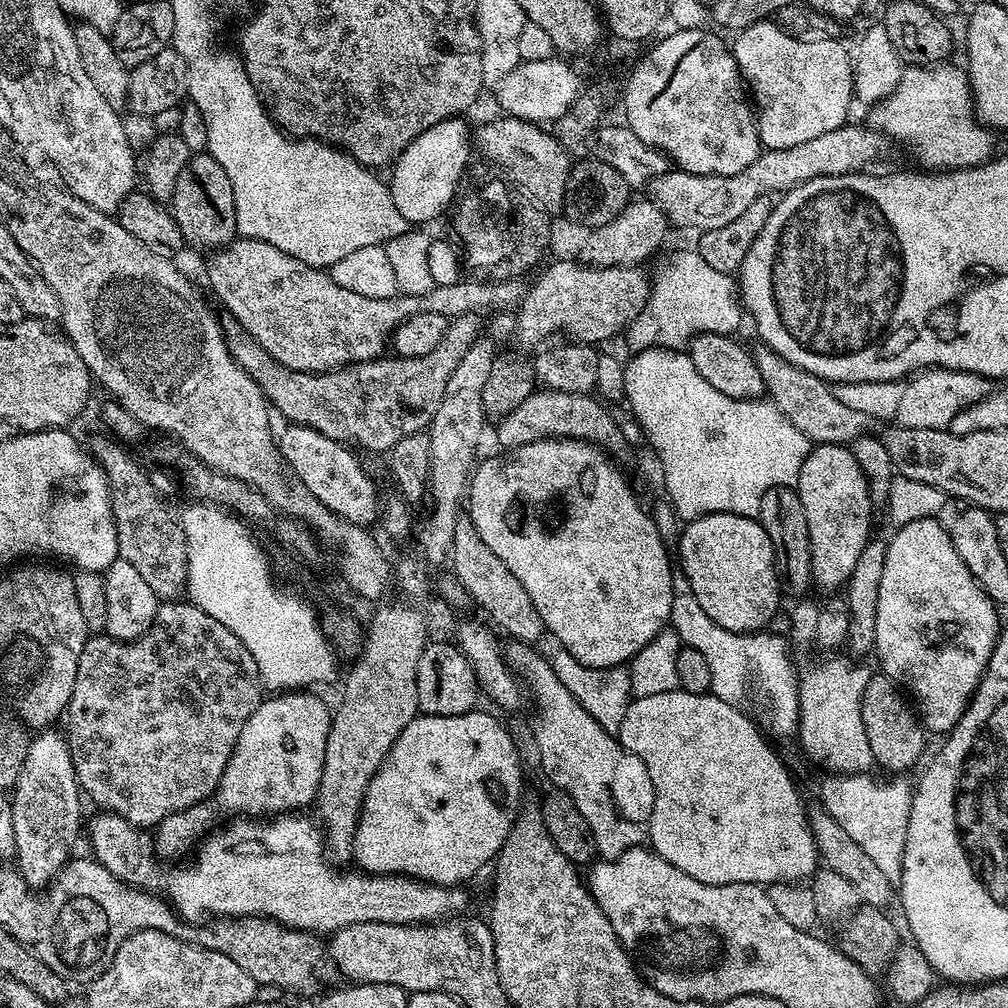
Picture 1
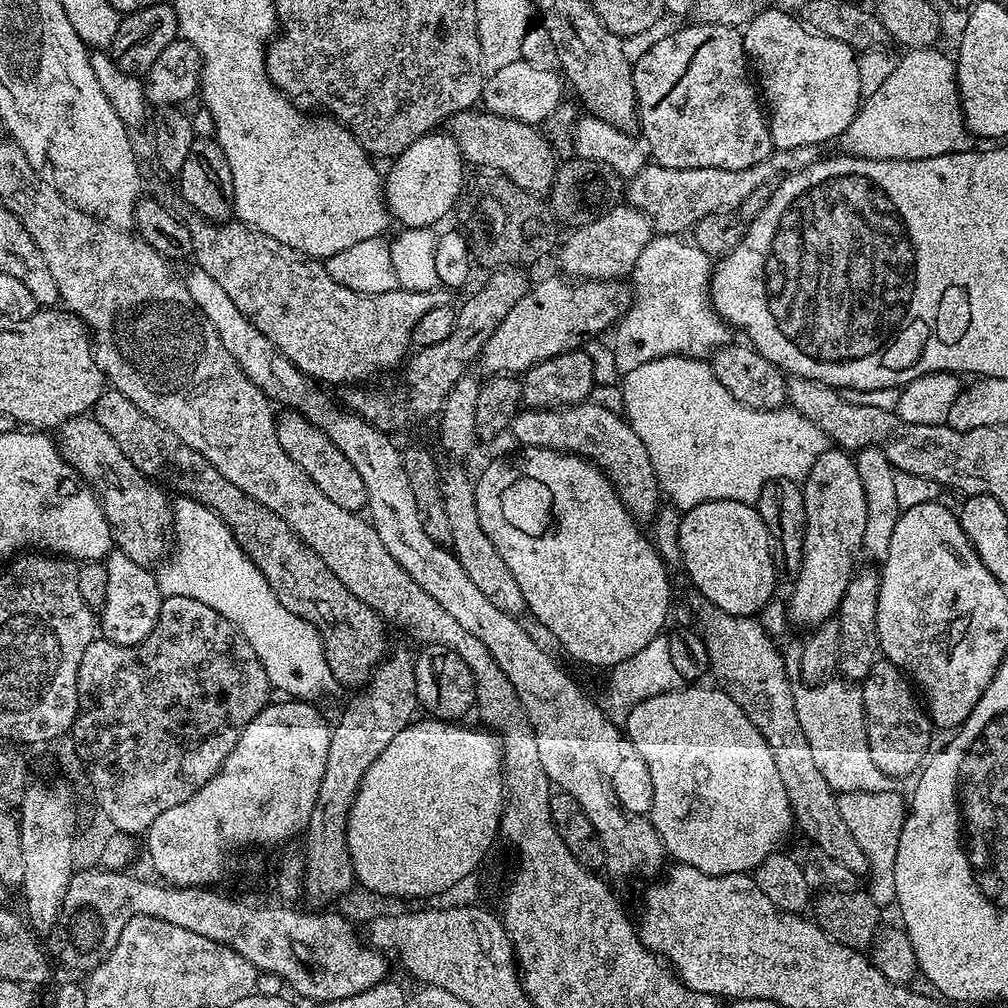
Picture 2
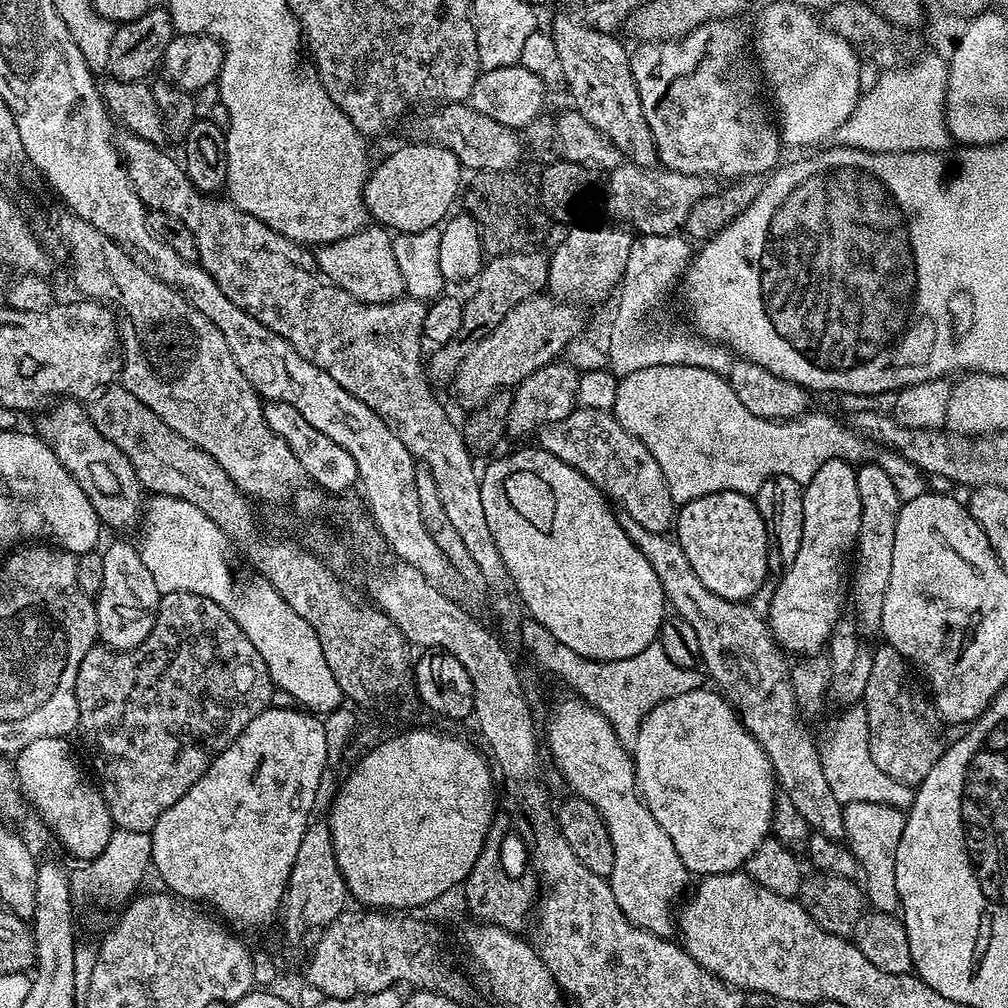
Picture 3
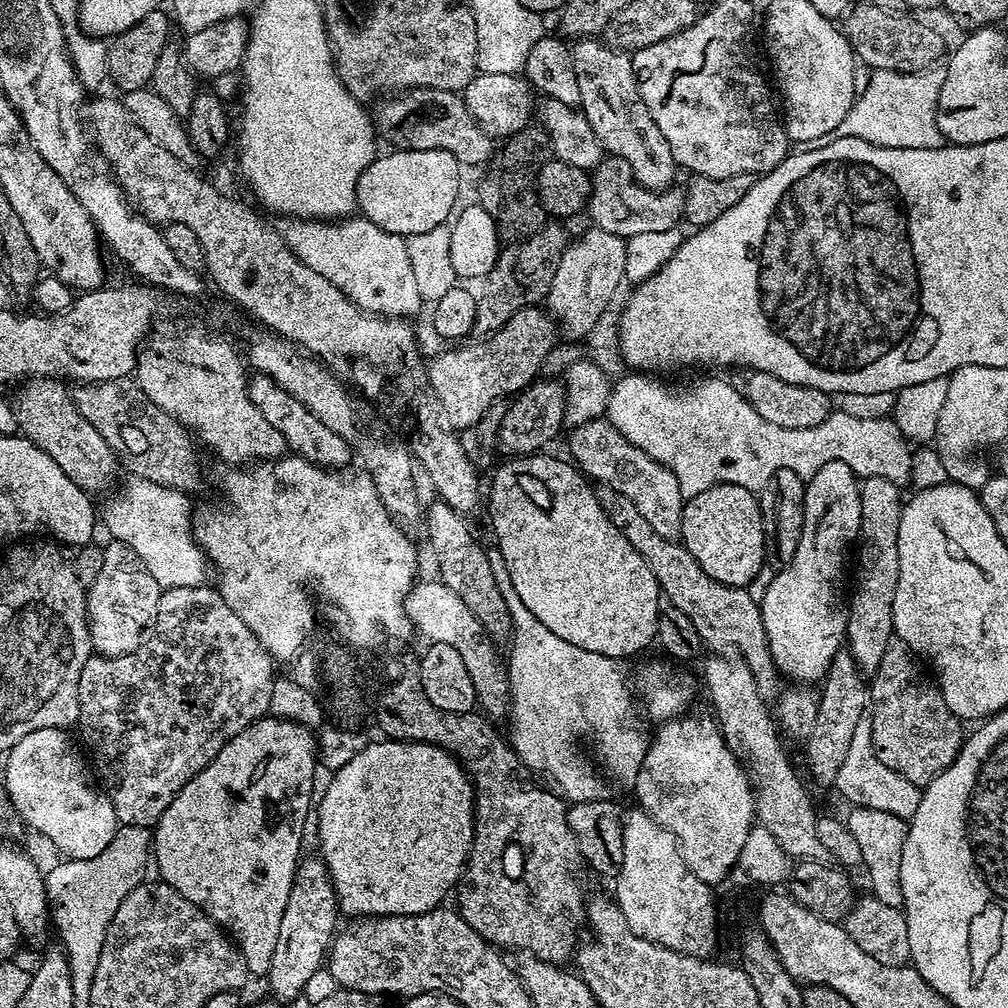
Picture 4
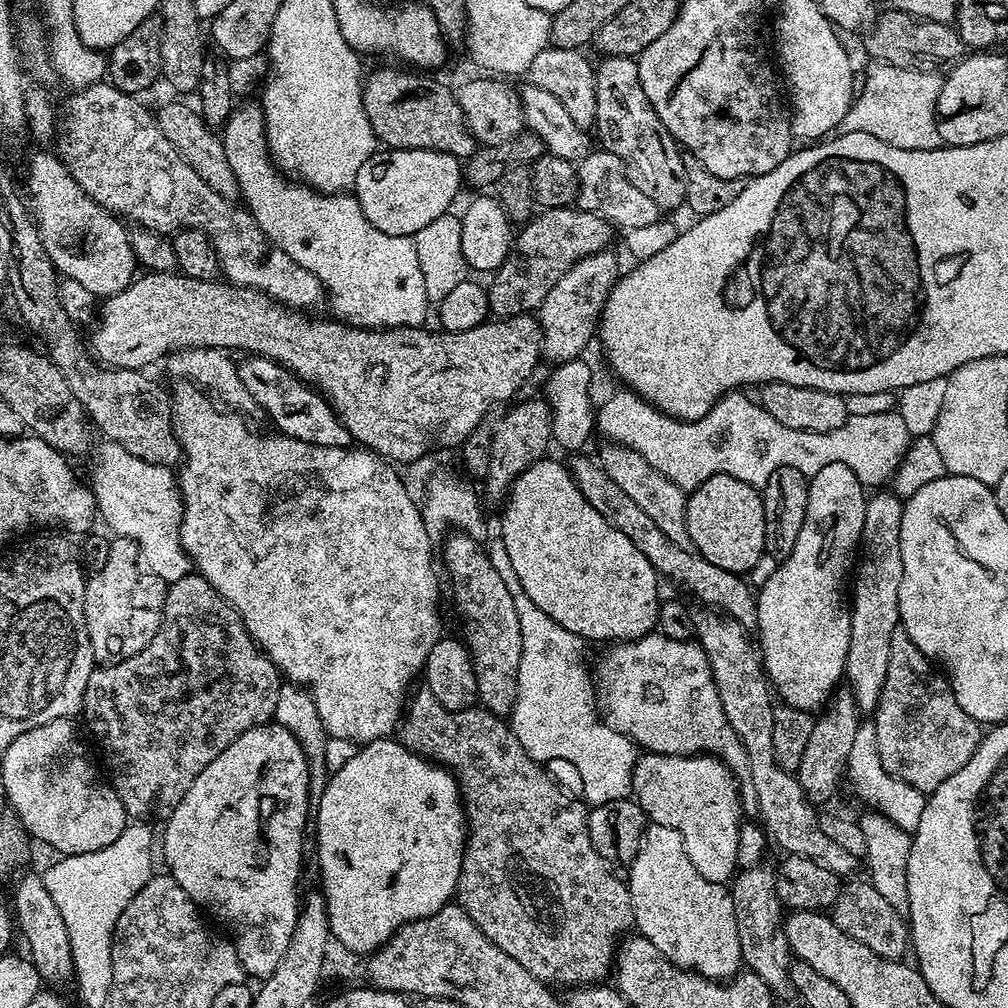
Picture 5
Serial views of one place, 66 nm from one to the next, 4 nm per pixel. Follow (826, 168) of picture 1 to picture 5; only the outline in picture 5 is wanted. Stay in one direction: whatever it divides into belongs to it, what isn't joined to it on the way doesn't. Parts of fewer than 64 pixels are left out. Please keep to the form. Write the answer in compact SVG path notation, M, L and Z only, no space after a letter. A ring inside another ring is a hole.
M603 150L589 151L576 164L578 176L578 194L576 195L575 207L583 212L598 214L609 220L617 229L625 230L630 227L642 226L646 223L654 223L661 219L662 210L630 178L626 178L626 170L622 158L618 154L610 154Z

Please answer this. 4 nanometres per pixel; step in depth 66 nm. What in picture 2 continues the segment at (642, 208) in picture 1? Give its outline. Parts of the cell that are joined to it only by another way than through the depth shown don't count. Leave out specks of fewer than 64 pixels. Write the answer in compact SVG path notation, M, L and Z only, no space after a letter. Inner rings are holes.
M627 202L612 207L602 218L567 233L568 241L561 243L560 264L567 275L582 280L618 280L627 277L635 266L642 249L652 240L652 223Z

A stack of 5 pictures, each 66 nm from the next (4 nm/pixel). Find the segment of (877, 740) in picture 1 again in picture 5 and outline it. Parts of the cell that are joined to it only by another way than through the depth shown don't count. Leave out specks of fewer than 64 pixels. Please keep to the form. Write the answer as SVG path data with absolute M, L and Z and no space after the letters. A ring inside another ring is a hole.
M902 626L896 628L894 638L890 638L890 663L886 665L886 682L882 682L882 694L878 698L874 721L877 728L878 753L886 773L901 779L902 782L908 782L925 794L931 794L938 786L942 786L942 782L946 782L946 778L950 778L950 774L958 774L958 770L962 770L962 766L966 766L966 762L970 762L970 754L974 754L974 750L980 745L982 735L982 725L974 718L970 718L970 714L966 714L966 710L962 710L962 706L958 706L958 698L954 698L952 688L948 685L947 675L933 661L929 660L926 654L922 654L922 650L918 650L918 646L914 646L910 634L906 634L906 630Z

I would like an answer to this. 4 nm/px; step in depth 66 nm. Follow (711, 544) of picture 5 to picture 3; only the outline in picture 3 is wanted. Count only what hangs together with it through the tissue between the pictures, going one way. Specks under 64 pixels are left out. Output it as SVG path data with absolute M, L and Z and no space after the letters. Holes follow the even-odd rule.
M715 492L679 505L674 521L674 539L682 546L686 558L690 558L694 574L702 578L702 586L718 594L718 598L751 601L751 596L763 586L764 579L769 579L768 535L762 514L751 496L743 496L740 492Z

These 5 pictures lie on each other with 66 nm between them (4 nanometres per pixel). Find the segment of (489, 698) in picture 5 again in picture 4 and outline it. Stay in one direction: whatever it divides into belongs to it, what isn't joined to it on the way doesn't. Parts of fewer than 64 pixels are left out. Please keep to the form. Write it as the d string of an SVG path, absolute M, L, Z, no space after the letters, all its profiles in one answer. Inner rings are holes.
M433 499L428 508L428 517L424 520L424 528L428 531L428 540L432 543L432 556L436 559L439 579L443 580L466 606L474 613L474 618L482 622L489 636L507 637L512 631L510 610L506 606L506 598L502 598L502 590L498 590L498 582L494 582L494 570L490 570L488 548L480 545L472 534L471 528L463 521L461 513L455 512L443 500Z

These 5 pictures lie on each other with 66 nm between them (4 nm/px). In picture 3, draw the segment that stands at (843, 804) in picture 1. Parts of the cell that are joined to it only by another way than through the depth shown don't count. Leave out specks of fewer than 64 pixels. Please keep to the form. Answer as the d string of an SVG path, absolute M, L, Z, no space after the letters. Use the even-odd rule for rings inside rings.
M854 802L843 805L843 809L844 840L859 864L865 901L875 911L899 913L900 899L898 882L894 879L894 858L898 858L898 842L902 842L905 813L894 806L880 805L878 802Z

